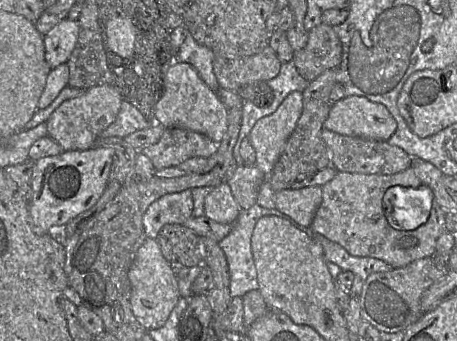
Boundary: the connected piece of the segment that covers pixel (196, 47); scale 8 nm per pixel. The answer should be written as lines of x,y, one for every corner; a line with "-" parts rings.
183,24
185,39
179,50
173,56
173,63
184,62
196,69
200,78
212,90
218,90
219,84
213,71
214,52
199,44

